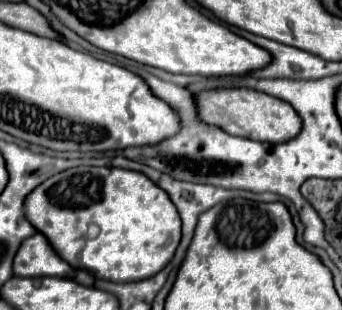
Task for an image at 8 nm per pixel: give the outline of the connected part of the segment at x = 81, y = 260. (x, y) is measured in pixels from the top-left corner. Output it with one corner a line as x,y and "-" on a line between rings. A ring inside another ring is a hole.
98,166
68,168
44,180
44,184
24,200
24,216
28,216
36,230
48,238
50,246
62,260
66,260
76,270
88,270
96,278
110,282
144,280
158,274
176,252
182,226
168,194
164,194
164,190
160,190
152,180
148,180
148,176
124,168
-
90,224
96,224
100,228
100,234
96,238
86,236

